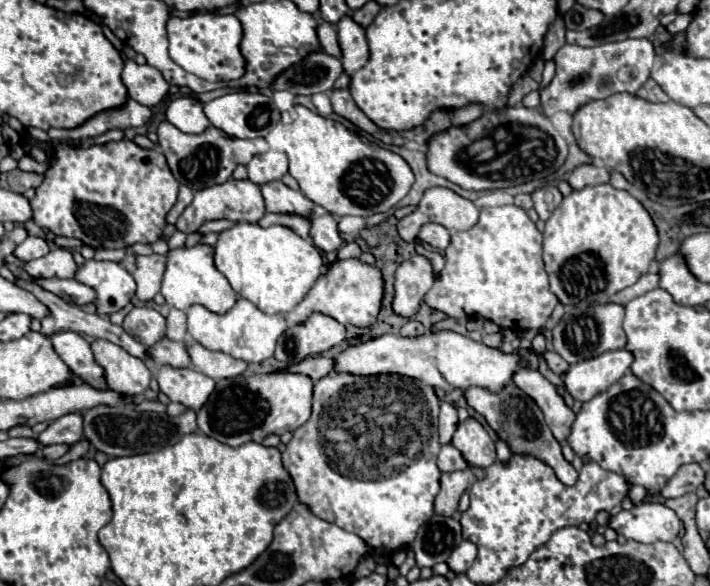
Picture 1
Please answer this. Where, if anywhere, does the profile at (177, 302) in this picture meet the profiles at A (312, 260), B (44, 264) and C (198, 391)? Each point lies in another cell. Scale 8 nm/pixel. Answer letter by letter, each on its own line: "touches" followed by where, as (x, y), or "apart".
A: touches (223, 274)
B: apart
C: apart

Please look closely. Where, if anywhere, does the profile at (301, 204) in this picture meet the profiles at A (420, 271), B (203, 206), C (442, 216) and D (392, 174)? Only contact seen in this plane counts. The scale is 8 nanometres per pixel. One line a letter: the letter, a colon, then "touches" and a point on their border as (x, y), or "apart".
A: apart
B: touches (263, 199)
C: apart
D: touches (306, 196)

